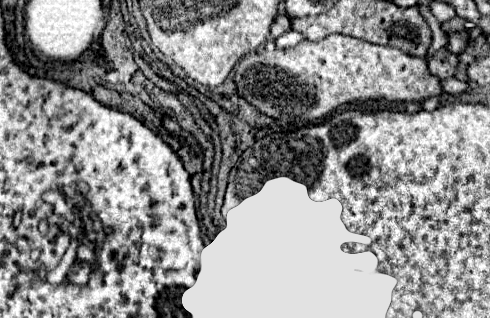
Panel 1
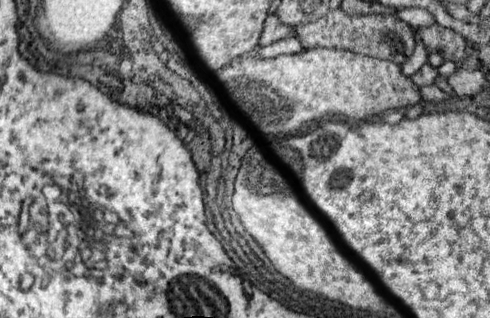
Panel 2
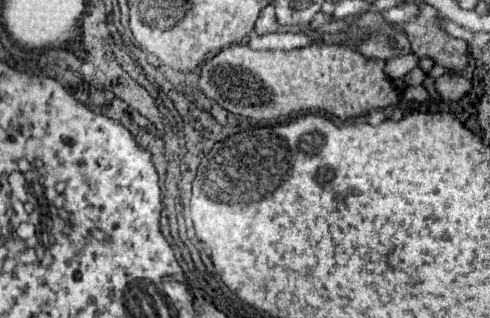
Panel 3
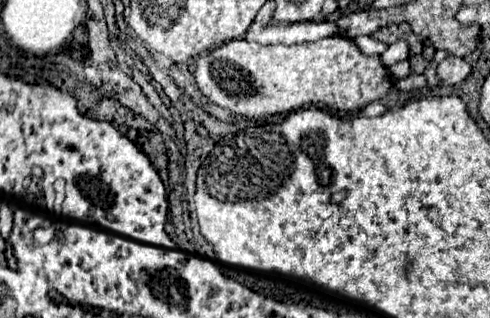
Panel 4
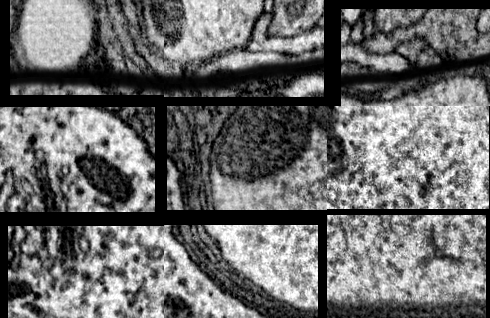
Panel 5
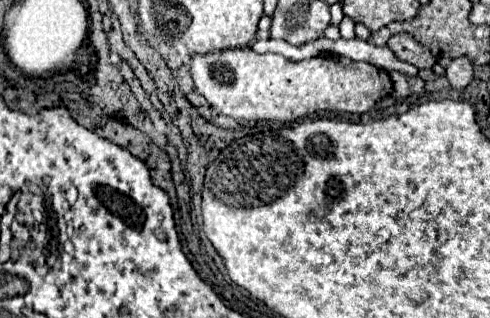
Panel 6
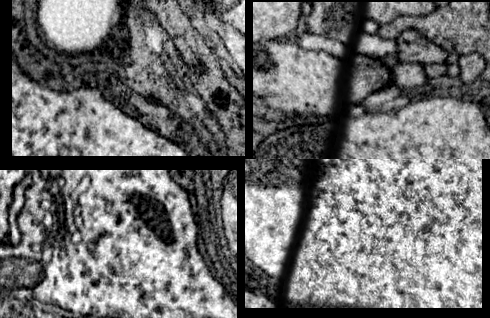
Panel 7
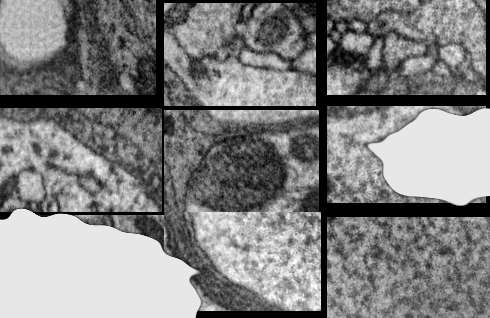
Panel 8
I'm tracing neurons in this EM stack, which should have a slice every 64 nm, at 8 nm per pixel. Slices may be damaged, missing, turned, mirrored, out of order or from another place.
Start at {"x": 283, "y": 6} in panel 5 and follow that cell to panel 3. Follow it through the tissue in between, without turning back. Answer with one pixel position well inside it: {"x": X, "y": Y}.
{"x": 297, "y": 5}

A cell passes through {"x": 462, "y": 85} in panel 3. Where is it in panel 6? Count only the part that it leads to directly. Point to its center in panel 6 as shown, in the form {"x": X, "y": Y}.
{"x": 459, "y": 73}

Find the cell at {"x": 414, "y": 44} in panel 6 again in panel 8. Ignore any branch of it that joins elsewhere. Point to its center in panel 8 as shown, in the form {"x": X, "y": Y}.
{"x": 396, "y": 48}

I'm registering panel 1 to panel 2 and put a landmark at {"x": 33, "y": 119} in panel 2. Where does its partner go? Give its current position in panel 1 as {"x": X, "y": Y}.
{"x": 26, "y": 124}

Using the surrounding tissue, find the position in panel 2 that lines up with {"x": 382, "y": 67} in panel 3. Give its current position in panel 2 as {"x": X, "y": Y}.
{"x": 388, "y": 69}

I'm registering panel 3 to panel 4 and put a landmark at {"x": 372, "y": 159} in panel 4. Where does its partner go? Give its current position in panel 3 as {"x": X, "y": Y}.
{"x": 365, "y": 165}

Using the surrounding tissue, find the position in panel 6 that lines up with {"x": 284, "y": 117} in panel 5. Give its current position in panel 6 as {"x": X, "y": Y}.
{"x": 284, "y": 150}

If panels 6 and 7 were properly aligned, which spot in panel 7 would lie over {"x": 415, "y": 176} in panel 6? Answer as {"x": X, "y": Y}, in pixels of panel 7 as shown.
{"x": 405, "y": 159}

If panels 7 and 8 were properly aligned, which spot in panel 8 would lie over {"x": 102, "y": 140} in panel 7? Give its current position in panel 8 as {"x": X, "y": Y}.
{"x": 63, "y": 165}

